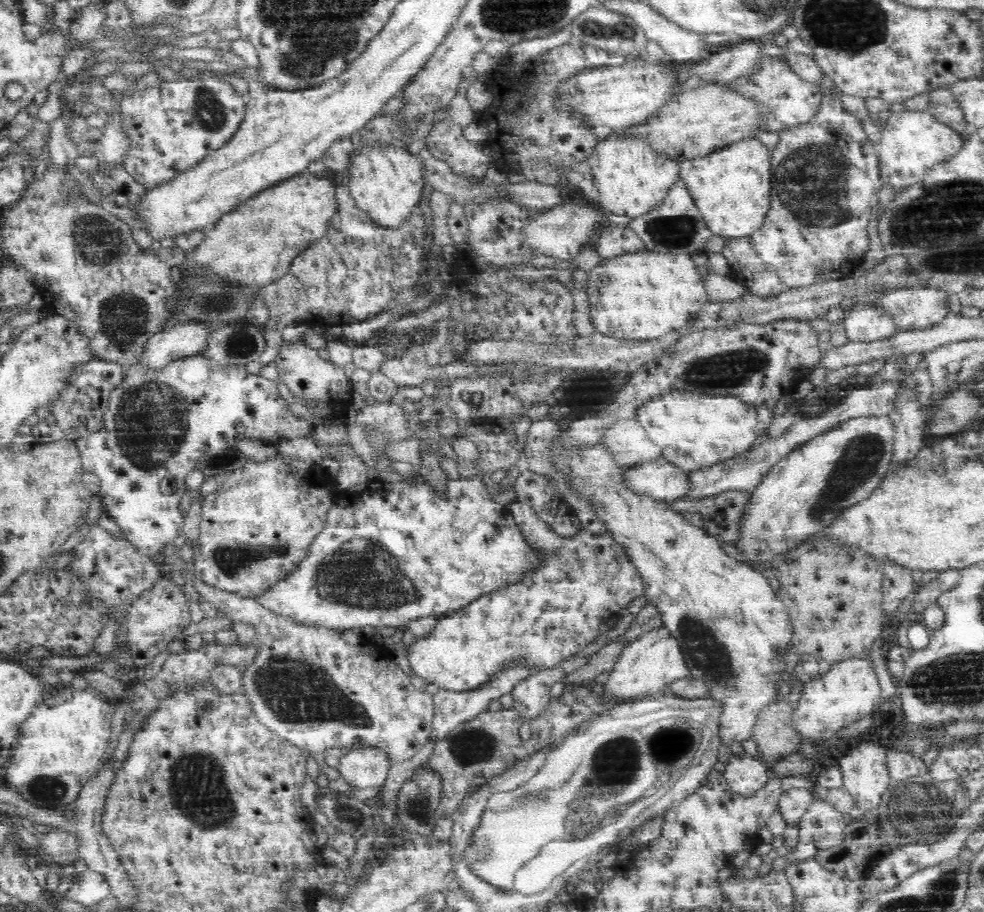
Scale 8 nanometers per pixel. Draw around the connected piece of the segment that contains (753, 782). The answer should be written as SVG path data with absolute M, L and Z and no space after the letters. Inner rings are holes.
M745 752L727 754L723 775L729 787L746 798L766 786L770 774L768 766L759 757L755 758Z

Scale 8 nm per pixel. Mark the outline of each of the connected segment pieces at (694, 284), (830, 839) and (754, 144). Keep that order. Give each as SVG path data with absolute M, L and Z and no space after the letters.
M644 251L623 254L603 261L592 261L582 268L582 276L586 283L590 301L590 314L595 330L606 336L628 340L654 340L660 336L685 331L697 320L700 312L708 303L705 274L702 257L690 252L657 253Z
M822 789L812 793L812 804L798 822L797 845L791 851L781 851L788 863L813 858L818 851L834 848L844 842L847 827L844 814L825 799Z
M761 137L739 140L708 156L690 157L680 163L680 179L712 234L742 238L750 236L762 226L770 210L771 183L770 150Z

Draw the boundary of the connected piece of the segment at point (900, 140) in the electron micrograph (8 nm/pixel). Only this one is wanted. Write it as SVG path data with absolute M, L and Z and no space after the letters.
M899 106L891 108L890 116L880 131L876 146L879 147L881 179L886 192L888 184L892 184L896 192L902 192L902 188L907 188L906 184L922 180L922 174L931 165L954 155L963 144L961 133L938 121L933 113L903 110Z

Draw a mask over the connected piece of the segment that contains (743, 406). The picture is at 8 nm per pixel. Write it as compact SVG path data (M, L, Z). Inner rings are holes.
M705 391L696 395L692 392L666 392L658 400L652 400L648 404L642 404L638 408L637 420L648 433L650 440L654 441L662 450L666 461L678 466L678 468L693 470L710 468L716 464L725 463L726 460L736 459L740 455L753 449L753 444L760 436L771 435L777 429L773 422L774 410L768 404L747 404L732 396L711 396Z

